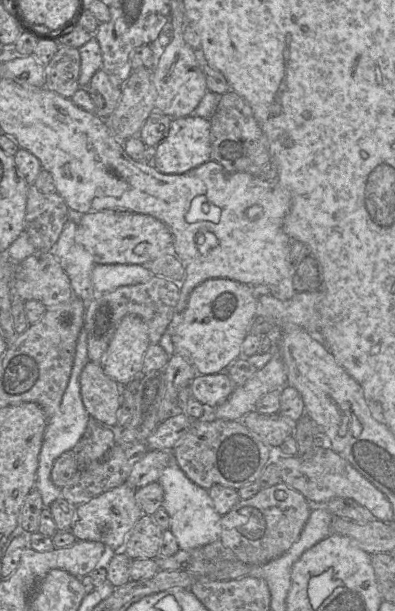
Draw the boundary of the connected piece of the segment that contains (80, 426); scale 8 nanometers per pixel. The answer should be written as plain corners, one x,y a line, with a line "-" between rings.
83,326
77,339
76,352
69,382
63,394
59,410
48,420
39,453
39,465
36,472
35,488
40,492
43,504
46,508
49,508
56,499
61,497
61,488
57,487
51,480
51,470
55,460
62,453
72,450
79,443
86,433
90,420
93,420
82,402
79,380
81,371
89,361
87,332

